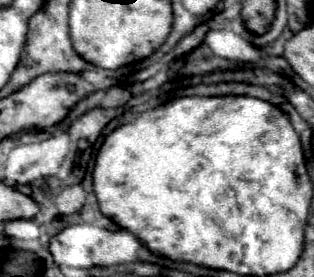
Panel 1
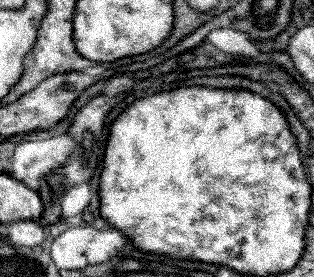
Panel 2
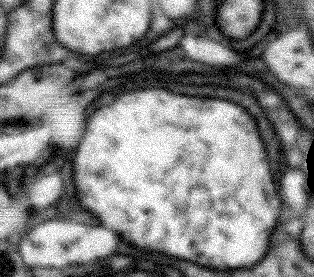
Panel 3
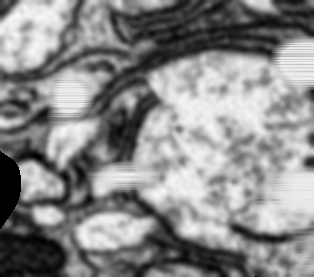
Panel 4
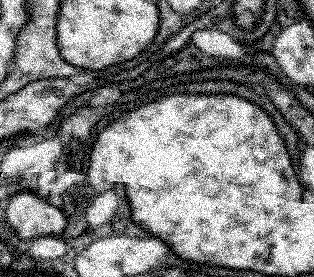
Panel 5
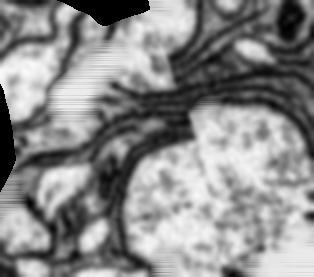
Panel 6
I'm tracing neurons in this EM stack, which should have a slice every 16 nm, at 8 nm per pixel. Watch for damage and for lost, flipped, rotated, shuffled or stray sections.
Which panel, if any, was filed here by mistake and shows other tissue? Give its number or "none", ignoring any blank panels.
none

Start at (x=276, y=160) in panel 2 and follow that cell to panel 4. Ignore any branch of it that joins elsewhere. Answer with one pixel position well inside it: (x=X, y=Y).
(x=231, y=137)

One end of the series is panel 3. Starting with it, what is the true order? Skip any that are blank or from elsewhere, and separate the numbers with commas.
3, 1, 5, 2, 6, 4

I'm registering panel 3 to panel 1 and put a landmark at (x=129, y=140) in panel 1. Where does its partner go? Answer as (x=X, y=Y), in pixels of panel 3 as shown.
(x=107, y=123)

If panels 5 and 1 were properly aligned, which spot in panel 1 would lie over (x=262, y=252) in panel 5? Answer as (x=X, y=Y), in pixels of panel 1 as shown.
(x=236, y=252)

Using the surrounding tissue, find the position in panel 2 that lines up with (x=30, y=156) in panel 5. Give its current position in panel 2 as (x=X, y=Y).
(x=43, y=149)

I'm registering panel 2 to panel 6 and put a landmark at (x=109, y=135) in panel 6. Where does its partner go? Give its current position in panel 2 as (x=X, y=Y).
(x=80, y=106)

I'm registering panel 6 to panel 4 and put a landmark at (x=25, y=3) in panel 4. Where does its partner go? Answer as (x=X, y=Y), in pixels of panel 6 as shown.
(x=14, y=55)

